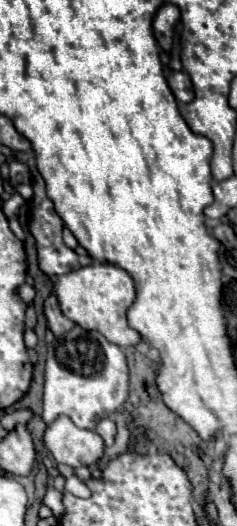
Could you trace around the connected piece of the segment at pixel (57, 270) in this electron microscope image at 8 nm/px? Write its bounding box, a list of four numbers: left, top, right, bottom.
[30,170,92,274]

